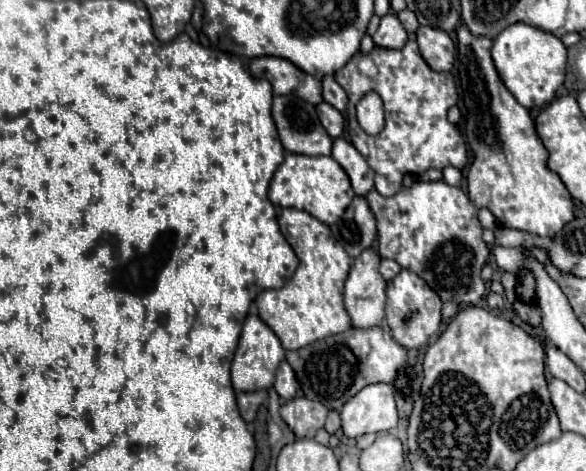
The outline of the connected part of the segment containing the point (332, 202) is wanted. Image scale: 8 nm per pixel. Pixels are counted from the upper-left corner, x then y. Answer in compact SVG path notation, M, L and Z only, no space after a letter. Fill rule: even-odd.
M288 153L284 163L276 169L270 187L268 187L268 197L274 205L280 207L294 207L310 213L318 221L332 225L336 223L346 207L352 203L356 197L350 179L346 171L332 159L332 157L308 157L308 155L298 155L298 153Z

